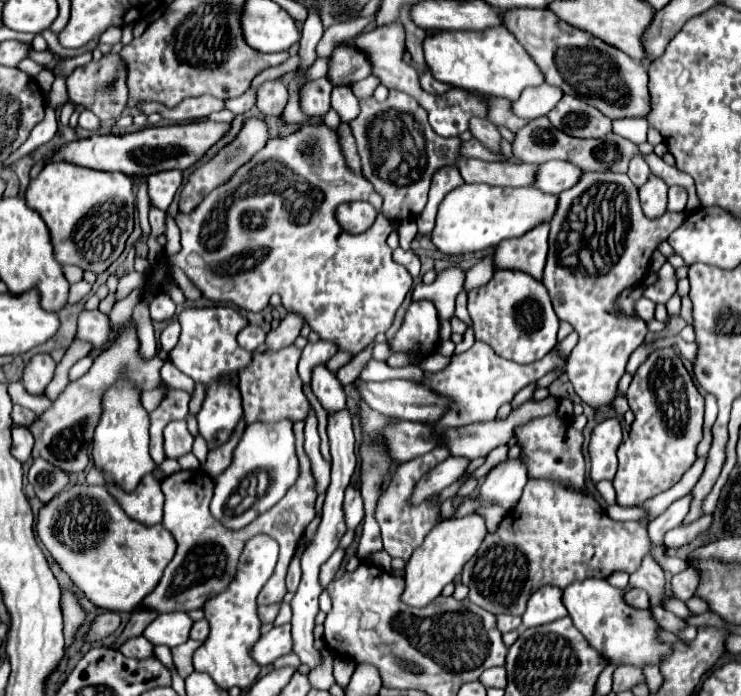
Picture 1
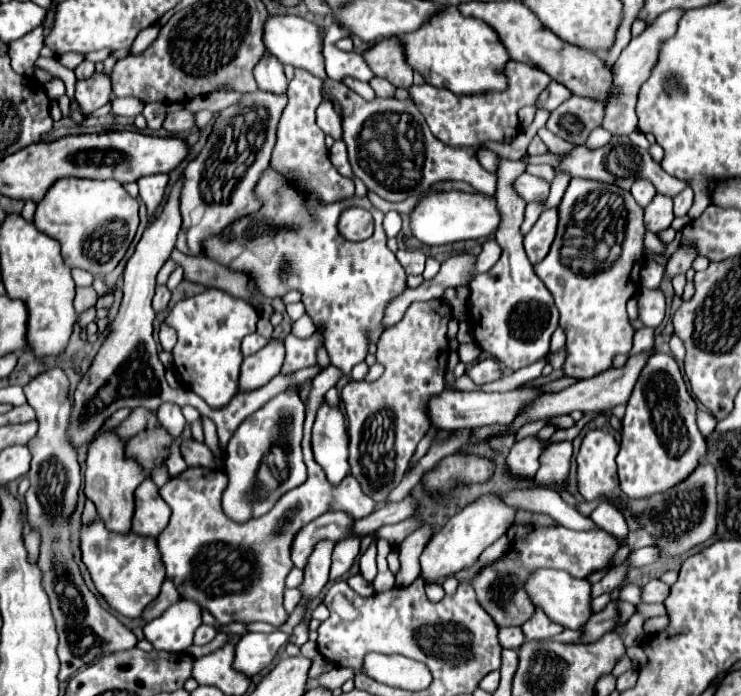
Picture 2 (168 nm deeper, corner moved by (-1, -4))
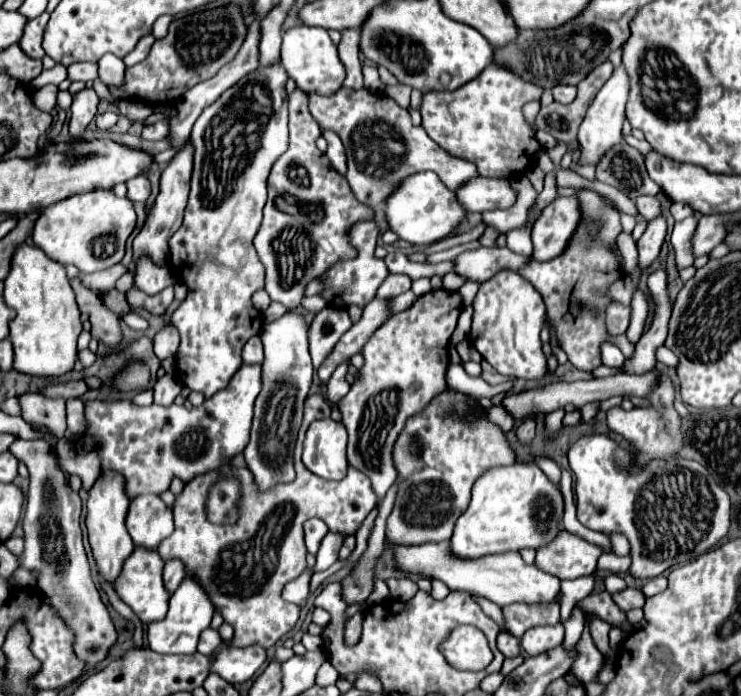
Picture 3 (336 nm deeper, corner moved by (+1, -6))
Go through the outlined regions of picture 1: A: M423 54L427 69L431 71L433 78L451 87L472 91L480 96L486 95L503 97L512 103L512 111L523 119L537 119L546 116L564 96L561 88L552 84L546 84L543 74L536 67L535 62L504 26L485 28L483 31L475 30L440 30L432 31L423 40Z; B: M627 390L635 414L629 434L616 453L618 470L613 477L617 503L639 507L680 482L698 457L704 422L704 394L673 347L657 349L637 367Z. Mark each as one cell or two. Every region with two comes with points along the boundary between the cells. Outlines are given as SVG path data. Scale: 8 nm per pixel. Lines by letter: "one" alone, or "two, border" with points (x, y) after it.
A: two, border (544, 83), (525, 87), (512, 103)
B: one

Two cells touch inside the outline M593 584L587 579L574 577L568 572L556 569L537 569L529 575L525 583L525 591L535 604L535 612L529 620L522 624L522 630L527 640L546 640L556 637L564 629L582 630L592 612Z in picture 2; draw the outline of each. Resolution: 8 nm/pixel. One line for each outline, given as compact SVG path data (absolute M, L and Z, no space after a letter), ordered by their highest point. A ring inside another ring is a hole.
M537 569L529 575L529 579L525 583L525 591L531 596L535 607L542 608L549 619L554 620L557 624L562 624L565 629L571 630L582 630L594 615L592 612L592 590L593 584L589 580L580 579L568 572L556 569Z
M535 607L535 612L529 620L522 624L522 630L527 640L546 640L556 637L564 630L562 624L557 624L554 620L545 615L544 610Z

